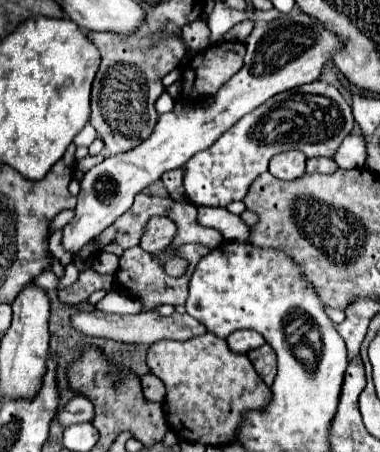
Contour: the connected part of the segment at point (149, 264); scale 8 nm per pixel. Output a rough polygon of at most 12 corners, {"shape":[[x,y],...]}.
{"shape":[[140,247],[124,251],[116,283],[146,311],[184,305],[188,279],[170,279]]}

